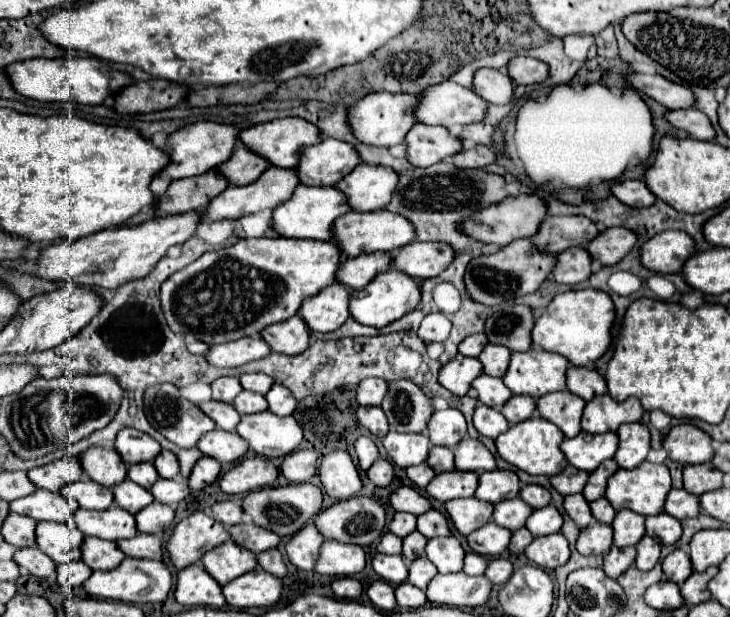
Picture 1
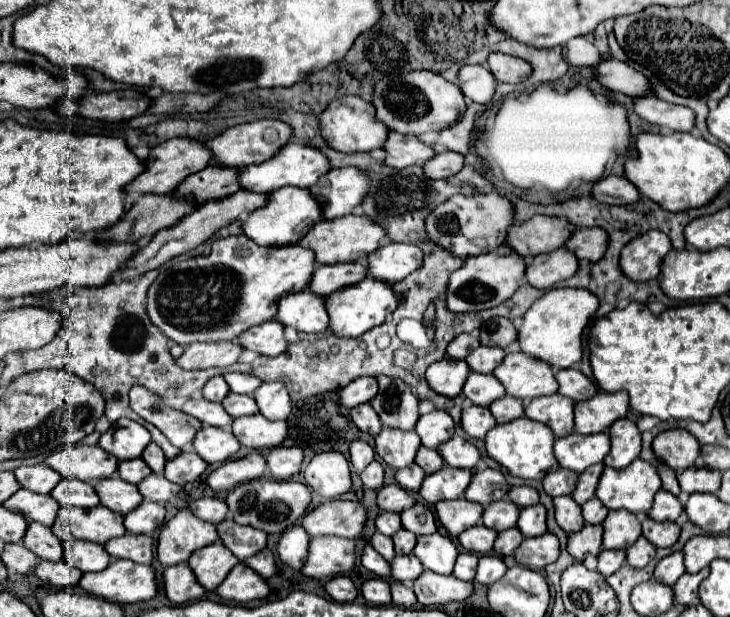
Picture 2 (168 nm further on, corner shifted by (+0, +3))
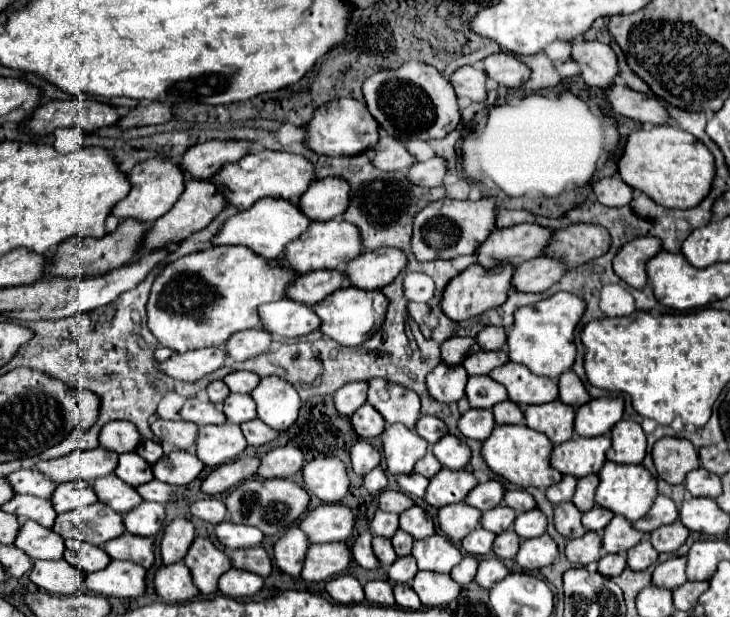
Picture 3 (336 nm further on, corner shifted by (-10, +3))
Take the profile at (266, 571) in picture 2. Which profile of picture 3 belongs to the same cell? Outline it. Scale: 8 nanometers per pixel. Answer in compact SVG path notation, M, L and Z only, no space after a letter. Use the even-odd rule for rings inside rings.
M254 546L248 550L232 550L228 552L228 558L232 562L232 568L248 570L264 578L272 572L272 560L262 546Z

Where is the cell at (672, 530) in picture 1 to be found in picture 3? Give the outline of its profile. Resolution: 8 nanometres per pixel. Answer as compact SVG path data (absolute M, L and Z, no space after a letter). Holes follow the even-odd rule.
M674 522L668 526L660 526L658 530L650 532L650 542L658 552L676 552L688 538L688 528L682 526L682 522Z

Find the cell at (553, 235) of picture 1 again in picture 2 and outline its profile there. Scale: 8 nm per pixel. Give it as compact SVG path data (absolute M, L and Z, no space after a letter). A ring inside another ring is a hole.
M534 216L528 222L514 224L508 230L506 244L510 244L520 256L528 258L558 250L572 236L572 232L574 226L568 218Z

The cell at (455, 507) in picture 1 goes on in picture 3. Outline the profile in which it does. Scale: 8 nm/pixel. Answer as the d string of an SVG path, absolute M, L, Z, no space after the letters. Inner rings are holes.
M458 502L458 504L442 506L438 510L438 524L440 524L440 530L452 542L460 542L468 532L472 532L480 524L480 516L482 516L480 510L464 502Z

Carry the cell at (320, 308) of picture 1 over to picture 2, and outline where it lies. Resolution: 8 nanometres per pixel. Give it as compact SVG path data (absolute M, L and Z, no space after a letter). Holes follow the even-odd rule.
M310 290L286 294L278 302L276 318L284 326L292 326L298 332L314 334L328 328L328 312L324 310L324 296L312 294Z

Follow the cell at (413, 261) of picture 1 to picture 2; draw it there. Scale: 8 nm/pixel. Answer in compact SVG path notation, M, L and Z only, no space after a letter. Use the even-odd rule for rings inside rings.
M390 242L380 246L374 254L368 256L368 274L380 278L388 284L396 284L422 268L424 252L414 244Z

